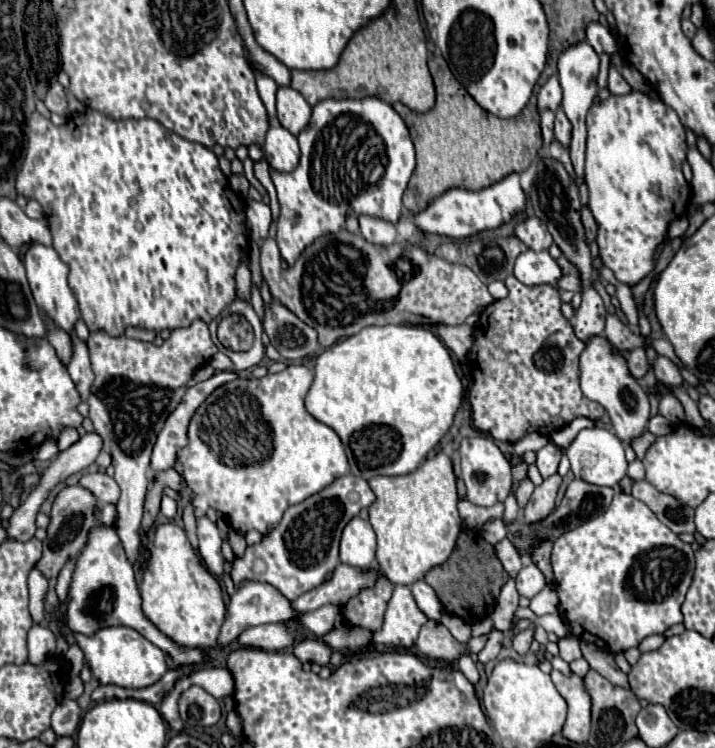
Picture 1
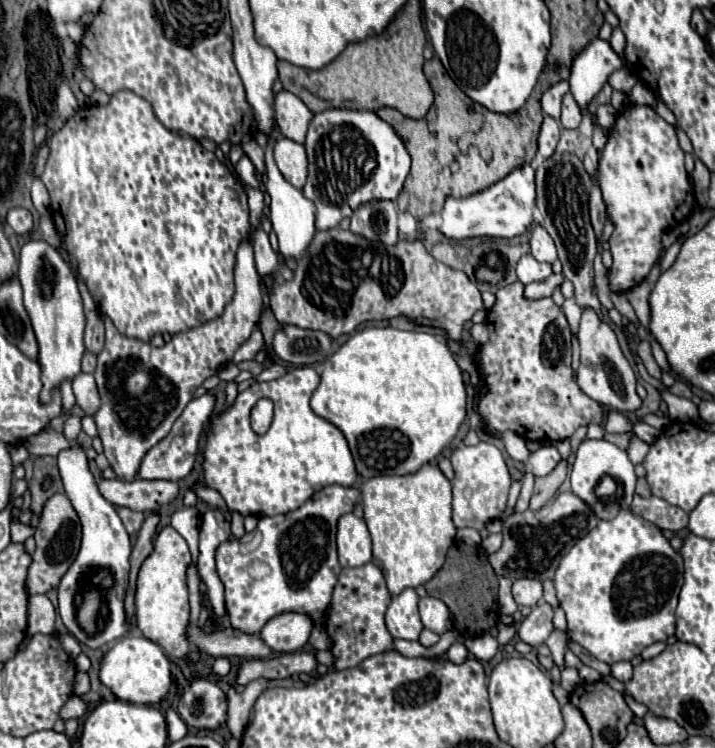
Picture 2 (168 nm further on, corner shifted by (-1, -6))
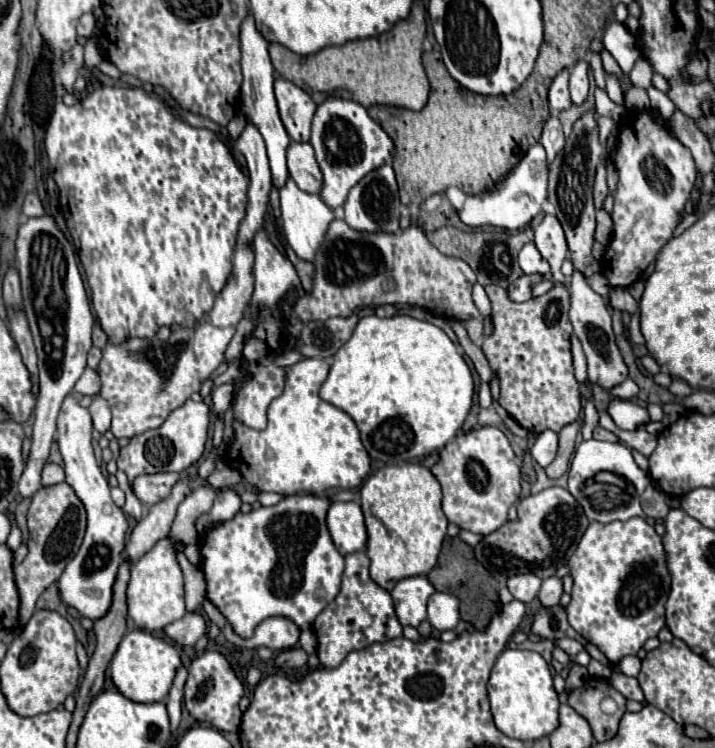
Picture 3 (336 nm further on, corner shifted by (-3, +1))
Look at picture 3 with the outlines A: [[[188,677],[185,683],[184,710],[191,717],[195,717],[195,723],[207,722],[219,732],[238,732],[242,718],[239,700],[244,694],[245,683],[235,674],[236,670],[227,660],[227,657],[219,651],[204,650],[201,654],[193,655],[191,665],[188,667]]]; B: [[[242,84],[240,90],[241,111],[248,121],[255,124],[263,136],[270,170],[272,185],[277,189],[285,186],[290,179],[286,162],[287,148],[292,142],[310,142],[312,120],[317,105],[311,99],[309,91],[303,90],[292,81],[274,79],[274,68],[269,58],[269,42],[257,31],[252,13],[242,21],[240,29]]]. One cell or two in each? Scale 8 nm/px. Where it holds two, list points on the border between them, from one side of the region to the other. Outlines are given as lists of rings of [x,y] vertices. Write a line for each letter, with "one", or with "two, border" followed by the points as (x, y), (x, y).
A: one
B: two, border (274, 79), (273, 93), (278, 115), (292, 141)

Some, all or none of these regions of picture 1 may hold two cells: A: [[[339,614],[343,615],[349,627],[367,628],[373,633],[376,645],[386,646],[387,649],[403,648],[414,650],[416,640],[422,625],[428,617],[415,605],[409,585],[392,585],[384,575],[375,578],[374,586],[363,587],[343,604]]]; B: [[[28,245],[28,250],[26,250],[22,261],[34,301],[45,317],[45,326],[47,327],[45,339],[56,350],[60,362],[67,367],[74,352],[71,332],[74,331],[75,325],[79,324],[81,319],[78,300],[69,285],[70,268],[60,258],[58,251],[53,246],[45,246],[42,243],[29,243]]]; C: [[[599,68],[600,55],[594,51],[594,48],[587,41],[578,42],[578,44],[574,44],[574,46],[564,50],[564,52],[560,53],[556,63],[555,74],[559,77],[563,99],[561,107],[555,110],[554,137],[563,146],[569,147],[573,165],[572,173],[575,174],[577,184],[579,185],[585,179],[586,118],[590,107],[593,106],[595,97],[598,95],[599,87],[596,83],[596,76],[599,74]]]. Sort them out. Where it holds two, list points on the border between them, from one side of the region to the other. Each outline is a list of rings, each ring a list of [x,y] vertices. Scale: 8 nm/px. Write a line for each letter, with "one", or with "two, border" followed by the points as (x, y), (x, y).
A: two, border (395, 585), (387, 601), (381, 627), (372, 632)
B: two, border (45, 317), (59, 329), (70, 333)
C: two, border (561, 106), (571, 123), (569, 146)

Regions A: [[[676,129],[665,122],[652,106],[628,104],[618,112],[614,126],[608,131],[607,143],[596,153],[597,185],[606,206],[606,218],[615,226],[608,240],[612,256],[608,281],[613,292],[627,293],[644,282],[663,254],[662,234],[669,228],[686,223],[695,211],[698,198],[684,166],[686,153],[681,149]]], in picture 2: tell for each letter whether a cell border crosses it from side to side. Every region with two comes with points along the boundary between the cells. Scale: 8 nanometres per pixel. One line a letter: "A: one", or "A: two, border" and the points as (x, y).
A: one

